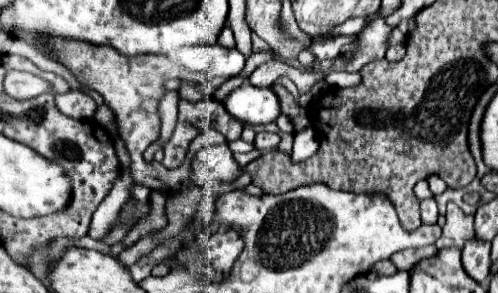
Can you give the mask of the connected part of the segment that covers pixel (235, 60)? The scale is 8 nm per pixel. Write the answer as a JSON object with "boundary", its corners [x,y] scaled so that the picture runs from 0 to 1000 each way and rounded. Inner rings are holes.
{"boundary":[[[442,150],[422,157],[373,157],[361,171],[361,218],[378,239],[410,246],[422,266],[466,266],[490,232],[490,184],[474,164],[450,164]]]}

